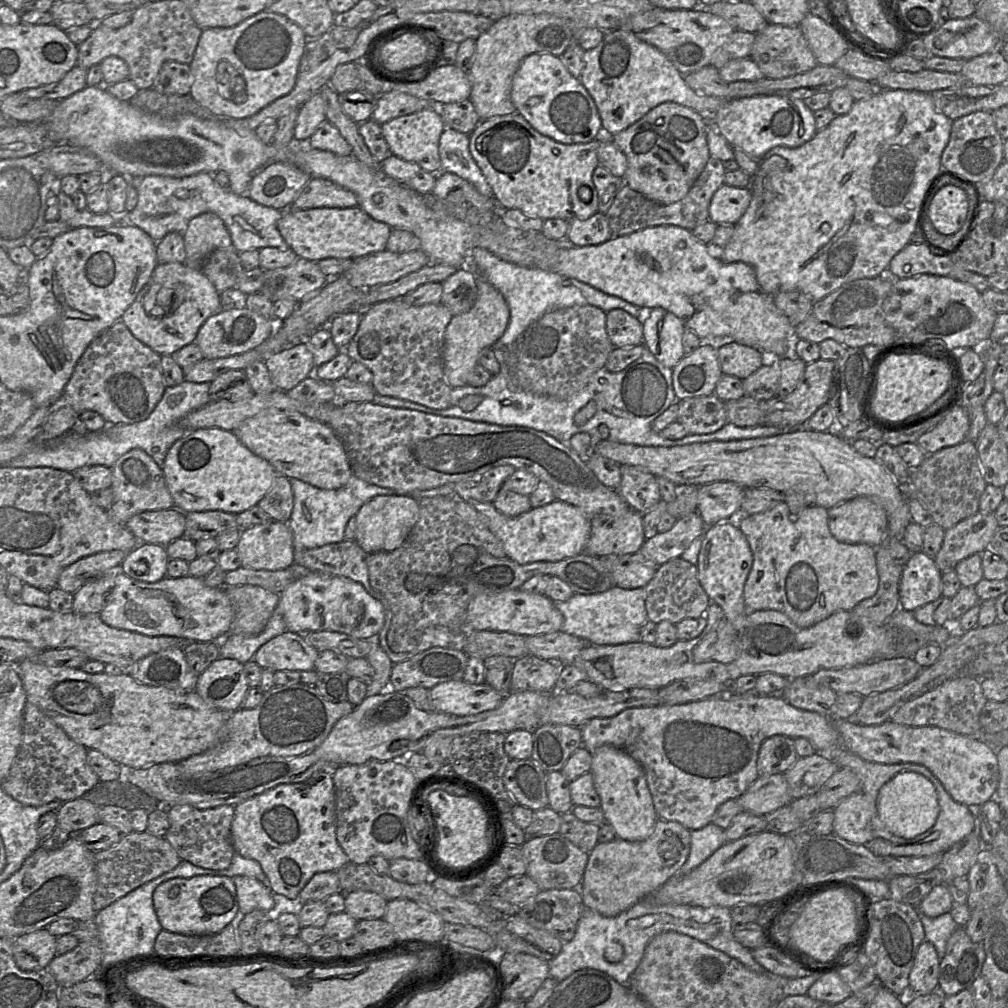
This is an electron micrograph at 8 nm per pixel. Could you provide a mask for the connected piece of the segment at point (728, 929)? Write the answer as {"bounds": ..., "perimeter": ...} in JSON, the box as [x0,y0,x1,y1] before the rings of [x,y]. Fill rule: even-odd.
{"bounds":[549,899,766,985],"perimeter":[[[643,899],[613,917],[603,916],[585,907],[577,924],[575,936],[571,941],[564,942],[560,953],[549,962],[549,977],[561,982],[578,970],[591,968],[608,974],[622,985],[628,985],[650,940],[658,934],[669,931],[690,936],[724,952],[754,972],[766,971],[754,959],[751,950],[734,938],[734,925],[731,909],[721,906],[675,904],[659,906],[649,902],[648,899]],[[611,942],[620,943],[624,949],[623,958],[617,963],[610,963],[604,957],[605,949]]]}

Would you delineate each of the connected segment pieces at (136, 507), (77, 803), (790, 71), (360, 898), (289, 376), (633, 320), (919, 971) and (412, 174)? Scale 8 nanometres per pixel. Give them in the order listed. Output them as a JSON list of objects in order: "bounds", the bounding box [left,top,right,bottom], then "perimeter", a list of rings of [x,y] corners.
[{"bounds":[107,448,175,525],"perimeter":[[[138,448],[130,450],[122,455],[111,469],[114,497],[107,512],[118,524],[125,525],[131,517],[145,511],[168,510],[175,507],[163,469],[145,451]]]},{"bounds":[57,797,99,835],"perimeter":[[[86,797],[63,802],[57,810],[57,825],[74,835],[99,822],[99,809]]]},{"bounds":[750,23,818,79],"perimeter":[[[766,23],[755,33],[750,58],[758,65],[765,77],[782,79],[807,72],[818,65],[808,42],[799,26],[783,26]]]},{"bounds":[345,891,388,921],"perimeter":[[[352,891],[345,893],[345,912],[357,921],[364,919],[383,919],[388,901],[371,891]]]},{"bounds":[264,342,315,392],"perimeter":[[[306,342],[269,355],[264,359],[273,385],[287,392],[315,370],[313,355]]]},{"bounds":[606,309,643,348],"perimeter":[[[622,309],[607,313],[606,330],[614,347],[631,348],[643,344],[643,319]]]},{"bounds":[909,940,940,994],"perimeter":[[[924,940],[918,947],[909,973],[909,986],[916,994],[938,991],[940,959],[933,944]]]},{"bounds":[380,155,437,194],"perimeter":[[[388,155],[380,164],[381,170],[402,185],[418,192],[430,194],[435,186],[437,175],[423,170],[417,163]]]}]

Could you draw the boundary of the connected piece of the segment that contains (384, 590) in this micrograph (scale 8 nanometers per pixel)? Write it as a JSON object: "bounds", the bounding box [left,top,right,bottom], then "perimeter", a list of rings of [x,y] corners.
{"bounds":[367,496,615,653],"perimeter":[[[436,496],[431,498],[422,498],[418,500],[418,505],[420,507],[419,519],[417,523],[412,528],[410,534],[404,541],[404,543],[397,549],[393,551],[379,551],[368,555],[367,564],[368,564],[368,572],[369,572],[369,581],[371,586],[379,591],[381,594],[389,602],[389,611],[391,613],[391,620],[389,629],[386,635],[378,634],[375,638],[375,641],[380,645],[380,647],[386,651],[388,648],[394,653],[405,653],[410,652],[417,647],[419,644],[421,637],[423,638],[422,634],[424,630],[430,626],[443,626],[448,628],[451,631],[464,631],[468,630],[466,628],[466,617],[467,617],[467,608],[471,600],[482,593],[499,593],[507,590],[514,590],[520,588],[525,581],[530,579],[535,575],[549,575],[549,576],[556,576],[567,583],[574,593],[583,594],[583,595],[590,595],[590,594],[597,594],[607,591],[608,589],[615,586],[614,579],[612,574],[609,570],[602,564],[602,561],[596,557],[589,555],[585,552],[578,554],[576,556],[563,559],[561,561],[556,562],[533,562],[529,564],[519,564],[508,557],[505,558],[495,558],[491,554],[489,554],[486,549],[482,546],[480,541],[474,536],[472,530],[469,526],[461,519],[461,517],[455,511],[456,505],[456,497],[453,496]]]}

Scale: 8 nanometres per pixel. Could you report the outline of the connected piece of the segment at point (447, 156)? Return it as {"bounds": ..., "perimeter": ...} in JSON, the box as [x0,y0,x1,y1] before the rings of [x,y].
{"bounds":[439,127,493,197],"perimeter":[[[446,127],[440,136],[439,155],[441,172],[453,173],[471,183],[480,194],[493,197],[493,190],[470,153],[469,134]]]}

